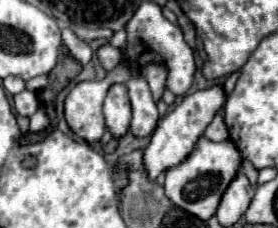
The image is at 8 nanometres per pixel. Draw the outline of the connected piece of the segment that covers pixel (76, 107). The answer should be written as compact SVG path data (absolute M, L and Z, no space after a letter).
M123 63L103 81L77 83L65 99L65 121L69 123L73 133L83 137L87 143L99 141L105 133L105 117L101 107L107 89L115 81L129 81L135 73L135 67L127 67Z

